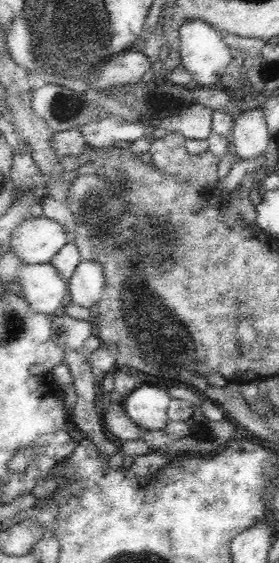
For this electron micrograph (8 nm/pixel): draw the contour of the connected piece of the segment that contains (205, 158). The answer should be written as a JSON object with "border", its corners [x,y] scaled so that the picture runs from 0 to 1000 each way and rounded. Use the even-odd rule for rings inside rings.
{"border":[[[634,234],[556,245],[530,265],[545,279],[541,291],[599,311],[638,311],[695,321],[720,336],[774,330],[785,323],[778,291],[789,281],[749,266],[713,275],[677,274],[663,249],[667,243]]]}

